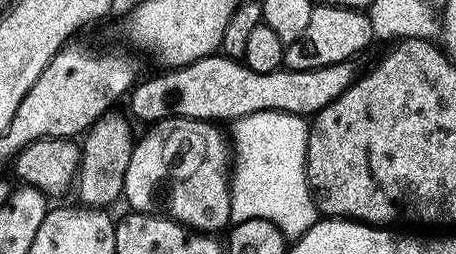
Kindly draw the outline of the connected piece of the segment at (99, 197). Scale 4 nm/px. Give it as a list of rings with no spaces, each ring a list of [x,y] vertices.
[[[107,112],[90,127],[85,135],[82,164],[76,175],[76,194],[83,207],[110,208],[114,201],[123,197],[122,189],[126,183],[128,160],[134,151],[135,135],[130,135],[132,122],[125,113]]]

